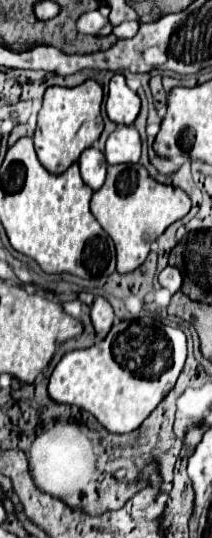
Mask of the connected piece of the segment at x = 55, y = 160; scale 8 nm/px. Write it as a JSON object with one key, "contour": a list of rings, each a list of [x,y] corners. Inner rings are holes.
{"contour":[[[85,81],[73,89],[49,87],[45,91],[33,141],[37,157],[49,173],[63,173],[71,163],[79,159],[83,149],[91,147],[93,141],[99,139],[103,131],[101,101],[103,101],[103,89],[97,81]]]}

